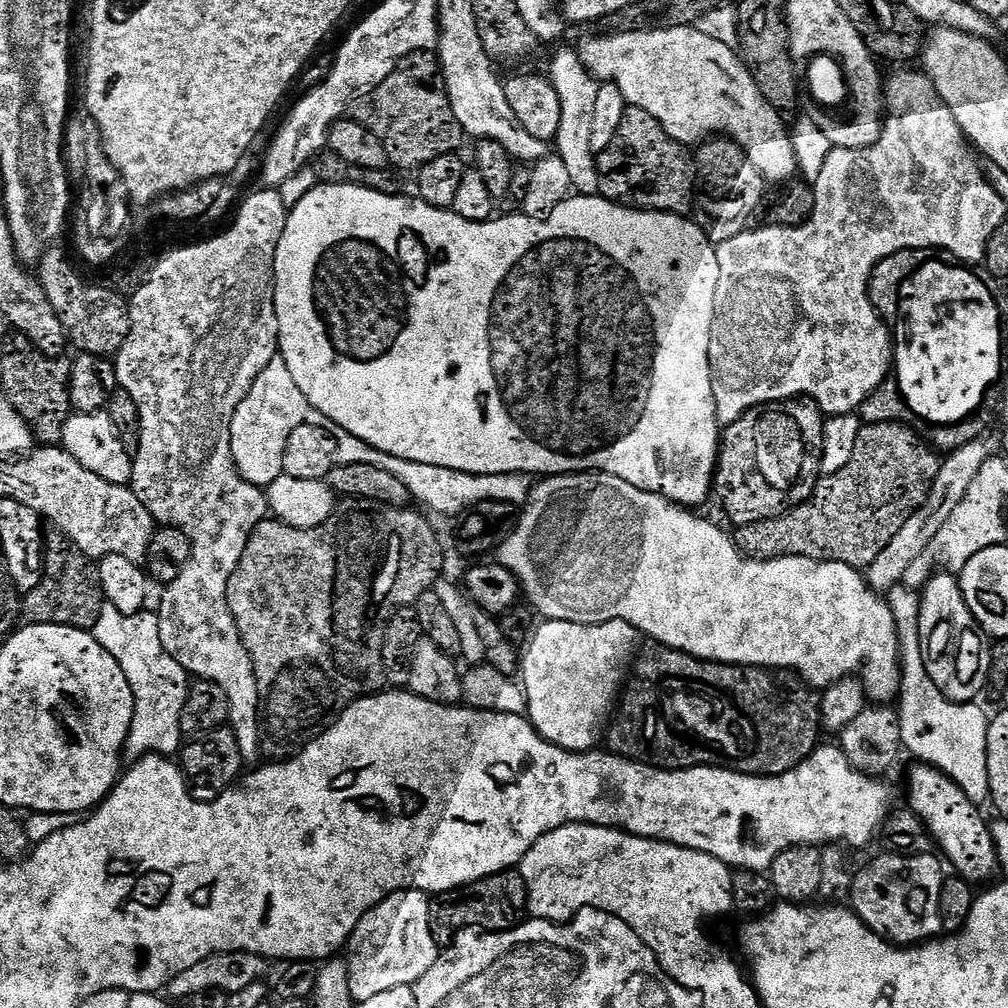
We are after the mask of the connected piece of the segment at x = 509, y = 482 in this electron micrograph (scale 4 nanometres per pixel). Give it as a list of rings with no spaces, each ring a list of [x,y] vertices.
[[[315,415],[317,424],[329,430],[334,436],[332,441],[332,463],[337,467],[342,465],[374,465],[381,466],[382,470],[394,474],[404,482],[409,489],[411,497],[417,502],[420,501],[438,514],[457,517],[461,512],[467,511],[473,505],[482,501],[506,501],[510,504],[521,505],[528,498],[532,489],[531,481],[521,473],[514,475],[467,475],[465,472],[458,472],[442,467],[438,462],[422,463],[410,462],[400,456],[386,454],[377,448],[371,447],[361,439],[355,438],[347,430],[338,427],[332,420],[324,415]]]

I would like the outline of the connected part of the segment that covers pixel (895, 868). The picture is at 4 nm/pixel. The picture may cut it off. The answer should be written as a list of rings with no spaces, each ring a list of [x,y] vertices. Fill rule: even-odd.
[[[903,854],[887,855],[888,856],[878,857],[873,864],[868,864],[861,870],[861,872],[857,871],[855,873],[852,881],[852,891],[850,893],[850,904],[856,915],[860,917],[860,921],[862,921],[871,932],[877,932],[877,934],[883,936],[885,940],[897,946],[915,946],[921,942],[927,942],[933,938],[939,937],[942,932],[940,926],[940,894],[946,879],[946,872],[943,872],[943,870],[940,869],[941,861],[939,859],[936,861],[934,858],[935,855],[932,854],[925,854],[922,856],[905,856]]]

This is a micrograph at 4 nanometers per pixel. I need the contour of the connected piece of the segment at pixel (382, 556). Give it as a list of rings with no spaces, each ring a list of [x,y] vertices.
[[[386,504],[356,507],[360,508],[337,511],[322,526],[313,528],[295,528],[275,518],[261,520],[229,578],[229,610],[252,656],[260,695],[260,751],[265,757],[268,755],[269,761],[279,762],[301,752],[314,738],[313,733],[325,723],[327,712],[335,713],[341,705],[347,706],[385,687],[386,663],[381,649],[360,644],[364,632],[356,616],[367,614],[368,595],[378,595],[384,584],[396,580],[401,594],[412,598],[431,589],[445,571],[440,540],[431,522],[422,513],[415,512],[415,507],[393,508]]]

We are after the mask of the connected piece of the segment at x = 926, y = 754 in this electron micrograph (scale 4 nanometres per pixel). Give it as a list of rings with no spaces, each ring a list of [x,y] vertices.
[[[902,582],[886,592],[888,605],[894,614],[899,632],[901,652],[900,729],[907,751],[920,756],[923,763],[931,764],[947,773],[973,804],[980,806],[989,799],[989,770],[986,766],[986,738],[988,737],[989,715],[977,703],[960,704],[948,700],[928,676],[924,647],[919,634],[921,593]]]

